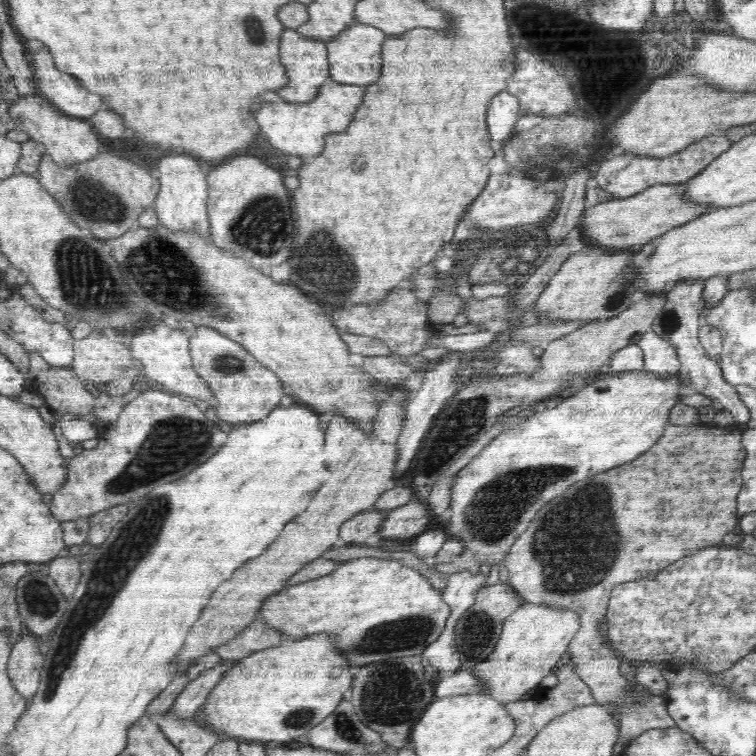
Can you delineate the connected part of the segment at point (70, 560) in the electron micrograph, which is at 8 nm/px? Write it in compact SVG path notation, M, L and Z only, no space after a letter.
M65 552L49 563L49 577L58 586L58 589L60 589L62 595L67 600L72 599L75 589L81 580L80 562L77 562L77 560Z

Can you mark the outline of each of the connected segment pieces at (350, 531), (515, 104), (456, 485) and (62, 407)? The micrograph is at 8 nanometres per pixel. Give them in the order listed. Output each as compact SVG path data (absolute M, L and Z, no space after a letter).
M372 508L356 514L342 524L339 544L350 545L365 542L369 536L377 534L382 528L382 522L386 520L386 511L373 510Z
M508 90L494 96L487 109L487 129L492 141L509 140L514 135L514 126L520 118L519 108L519 98Z
M643 369L606 373L593 383L580 384L568 392L568 398L555 408L545 408L509 426L457 472L451 486L451 513L446 529L449 536L464 542L464 547L474 553L480 565L498 567L505 561L515 541L530 527L534 516L552 498L564 494L570 486L588 476L626 464L650 450L664 432L670 409L678 402L681 387L683 384L676 373L670 378L660 378Z
M39 352L29 353L29 370L24 375L26 390L40 394L54 413L84 416L95 407L95 394L87 381L78 378L72 368L50 366Z

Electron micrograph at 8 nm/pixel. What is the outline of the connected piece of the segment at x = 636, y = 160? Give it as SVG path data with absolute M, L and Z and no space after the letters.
M718 131L693 142L684 150L664 158L639 156L639 154L628 154L627 152L626 154L618 154L618 156L612 156L602 161L598 172L591 179L591 184L593 187L598 187L612 194L614 199L628 198L633 194L642 193L650 186L684 184L692 180L696 174L700 174L706 165L726 152L733 143L724 132Z

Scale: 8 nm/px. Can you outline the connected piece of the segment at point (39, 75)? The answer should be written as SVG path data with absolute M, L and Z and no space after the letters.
M45 46L34 52L32 70L38 93L64 116L87 119L102 109L102 97L82 88L74 76L57 70Z

